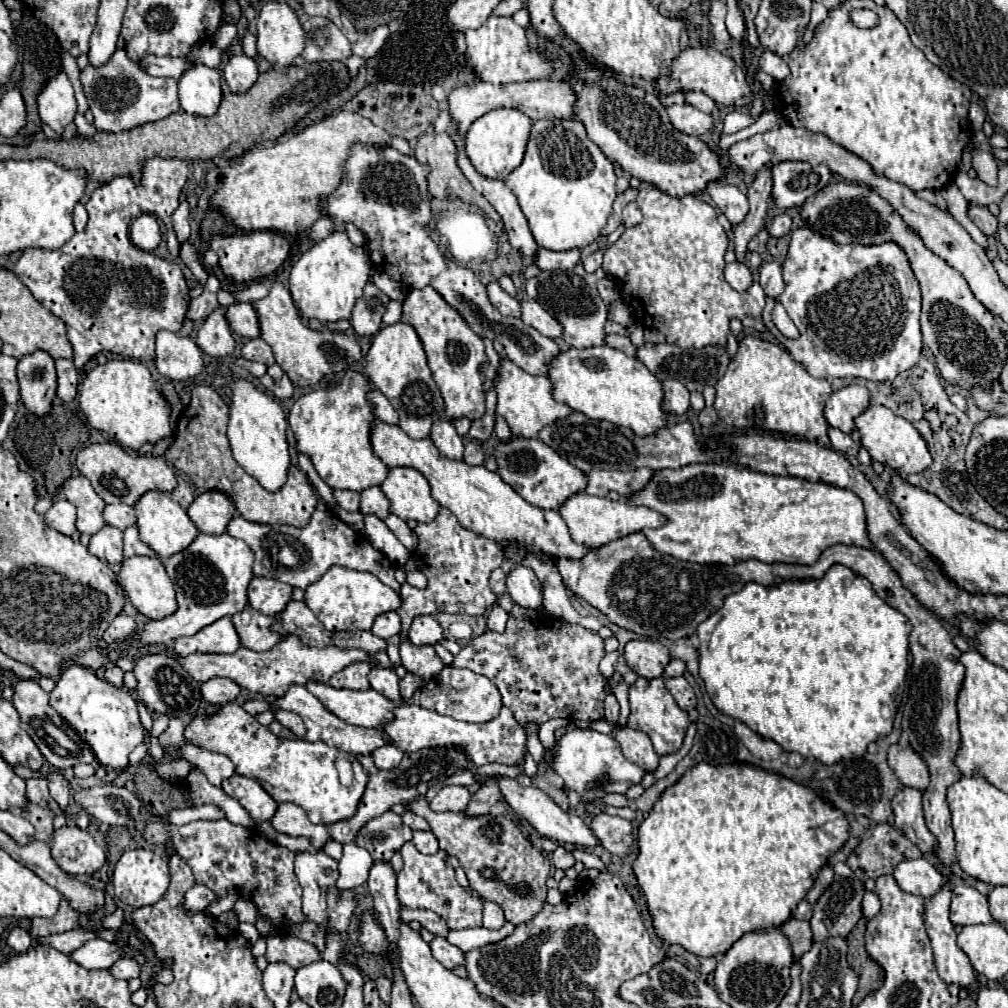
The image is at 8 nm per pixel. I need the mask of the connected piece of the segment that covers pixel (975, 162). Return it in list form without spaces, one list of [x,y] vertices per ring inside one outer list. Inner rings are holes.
[[[974,148],[972,150],[972,168],[978,172],[978,178],[984,180],[988,186],[996,184],[998,164],[988,150],[984,150],[984,148]]]

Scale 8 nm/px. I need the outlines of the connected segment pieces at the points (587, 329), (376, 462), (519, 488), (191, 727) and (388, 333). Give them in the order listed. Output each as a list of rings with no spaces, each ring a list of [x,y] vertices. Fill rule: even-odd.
[[[582,262],[566,272],[554,270],[554,272],[540,272],[538,276],[526,280],[526,292],[530,298],[534,298],[550,316],[554,316],[564,332],[562,340],[572,348],[590,348],[590,346],[602,346],[604,344],[604,324],[606,324],[606,312],[608,306],[600,298],[596,290],[596,282],[604,278],[604,270],[598,268],[596,272],[586,272]]]
[[[346,370],[334,390],[316,388],[314,392],[300,396],[290,408],[288,424],[296,438],[296,450],[312,460],[318,476],[332,490],[362,492],[366,488],[380,486],[388,476],[388,466],[372,452],[370,446],[374,410],[366,398],[368,390],[368,380],[360,372]]]
[[[512,436],[506,442],[500,442],[494,448],[494,456],[498,462],[500,478],[510,484],[526,502],[544,510],[558,510],[564,500],[582,492],[586,488],[586,476],[576,466],[570,466],[564,458],[560,458],[550,446],[546,446],[538,438],[518,438]]]
[[[238,702],[222,706],[212,716],[194,716],[184,728],[184,738],[200,748],[228,756],[236,766],[236,774],[256,780],[276,802],[292,802],[302,806],[314,824],[328,826],[352,818],[366,788],[368,774],[352,754],[326,746],[324,742],[278,738],[254,716],[250,716]],[[338,758],[348,760],[352,766],[354,774],[348,786],[340,784],[336,770]]]
[[[396,322],[376,334],[366,354],[366,374],[370,378],[370,384],[390,400],[390,404],[398,412],[398,426],[410,438],[428,438],[432,424],[446,418],[442,394],[428,368],[422,342],[410,324]]]

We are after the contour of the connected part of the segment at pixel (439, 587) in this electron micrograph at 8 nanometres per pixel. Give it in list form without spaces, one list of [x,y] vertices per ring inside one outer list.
[[[440,508],[434,522],[418,524],[414,532],[418,536],[418,548],[414,556],[416,568],[428,576],[428,586],[418,590],[410,584],[402,584],[402,606],[396,610],[402,618],[402,630],[408,630],[416,616],[434,616],[438,612],[470,616],[490,610],[496,598],[488,586],[488,578],[490,572],[506,560],[502,546],[462,528],[456,516],[446,508]]]

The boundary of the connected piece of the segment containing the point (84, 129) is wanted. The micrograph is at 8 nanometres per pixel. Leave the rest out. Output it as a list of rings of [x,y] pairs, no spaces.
[[[78,114],[76,116],[76,120],[74,120],[74,124],[76,124],[76,128],[78,128],[78,132],[84,136],[84,138],[92,138],[94,134],[96,134],[96,128],[82,116],[82,114]]]

